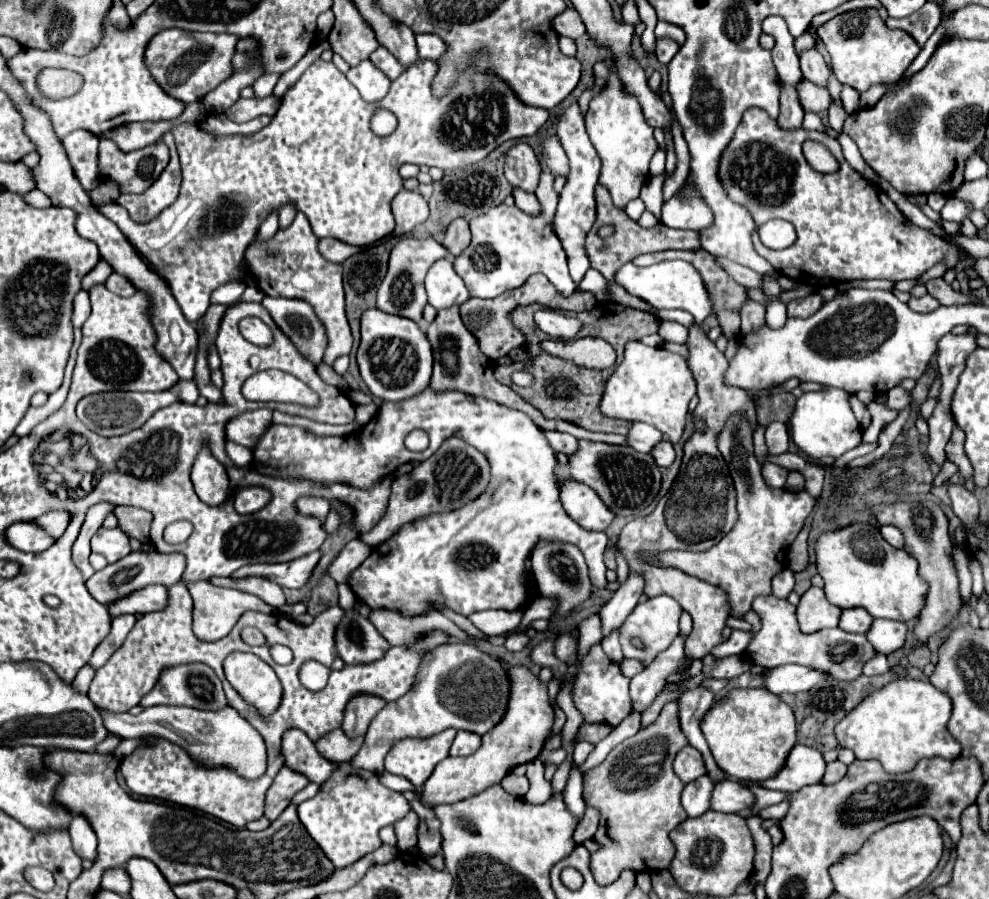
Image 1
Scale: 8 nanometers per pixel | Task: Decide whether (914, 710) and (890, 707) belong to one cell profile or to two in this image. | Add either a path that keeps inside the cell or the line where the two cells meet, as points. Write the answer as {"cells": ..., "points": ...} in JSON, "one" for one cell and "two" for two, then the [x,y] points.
{"cells":"one","points":[[904,706]]}

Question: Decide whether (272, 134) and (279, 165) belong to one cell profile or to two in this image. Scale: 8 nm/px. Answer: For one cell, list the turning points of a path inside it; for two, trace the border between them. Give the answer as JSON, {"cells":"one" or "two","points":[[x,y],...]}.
{"cells":"one","points":[[277,140]]}

